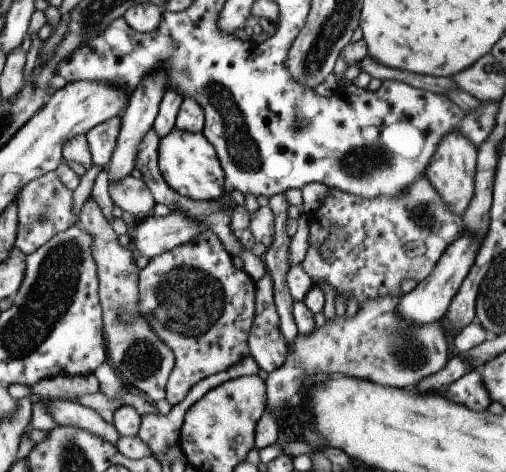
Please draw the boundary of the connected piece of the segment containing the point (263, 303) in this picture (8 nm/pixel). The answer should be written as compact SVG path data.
M264 274L254 283L254 318L250 325L247 345L258 368L269 373L284 362L287 344L278 332L279 316L273 303L272 279L268 274Z

